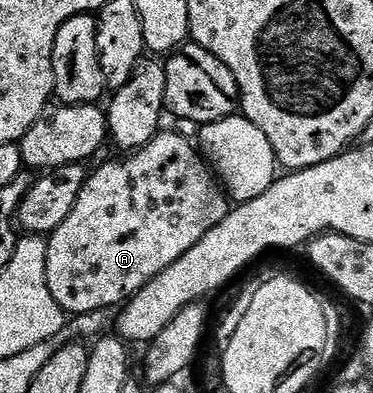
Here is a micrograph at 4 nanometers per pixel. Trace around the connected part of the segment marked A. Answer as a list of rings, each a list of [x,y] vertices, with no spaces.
[[[159,132],[145,146],[117,157],[121,158],[115,159],[114,162],[103,163],[94,174],[92,171],[86,177],[83,188],[79,192],[79,200],[75,200],[75,208],[71,208],[67,220],[63,220],[63,224],[59,224],[59,228],[55,228],[47,238],[49,244],[47,248],[47,288],[51,288],[51,296],[55,296],[57,303],[69,316],[96,310],[113,310],[128,302],[152,278],[159,276],[159,272],[171,268],[171,264],[175,264],[175,260],[179,260],[179,256],[183,256],[183,252],[191,252],[191,248],[195,248],[195,244],[199,244],[199,240],[203,240],[203,236],[207,236],[207,232],[211,232],[211,228],[215,228],[215,224],[223,221],[231,209],[230,199],[213,171],[210,170],[209,163],[205,161],[200,149],[182,135],[174,132]]]

